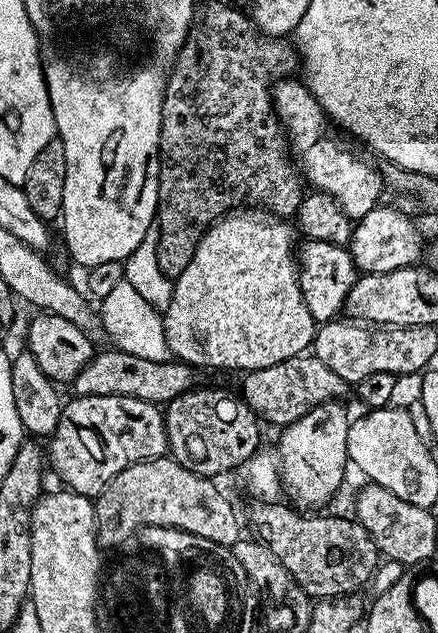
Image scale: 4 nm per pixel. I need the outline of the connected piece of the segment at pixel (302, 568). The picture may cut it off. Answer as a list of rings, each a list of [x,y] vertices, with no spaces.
[[[276,500],[254,502],[251,509],[251,525],[255,528],[254,536],[273,551],[279,560],[278,566],[284,569],[309,596],[314,599],[334,599],[358,594],[359,588],[375,573],[375,568],[381,562],[381,554],[377,543],[365,531],[360,521],[347,517],[314,517],[314,512],[298,513],[287,505],[279,505]]]

